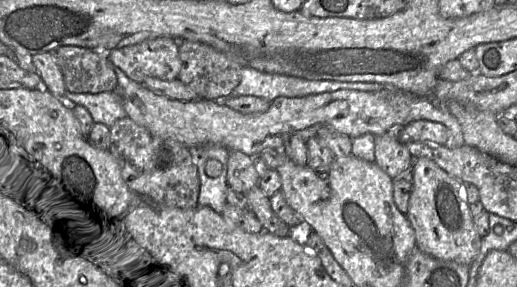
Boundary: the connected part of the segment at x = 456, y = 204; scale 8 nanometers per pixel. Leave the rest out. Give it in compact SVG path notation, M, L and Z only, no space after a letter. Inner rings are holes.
M414 158L410 170L413 176L413 184L406 217L415 232L417 247L434 258L470 266L480 253L482 237L474 226L474 216L470 212L469 204L464 199L464 184L428 158Z

